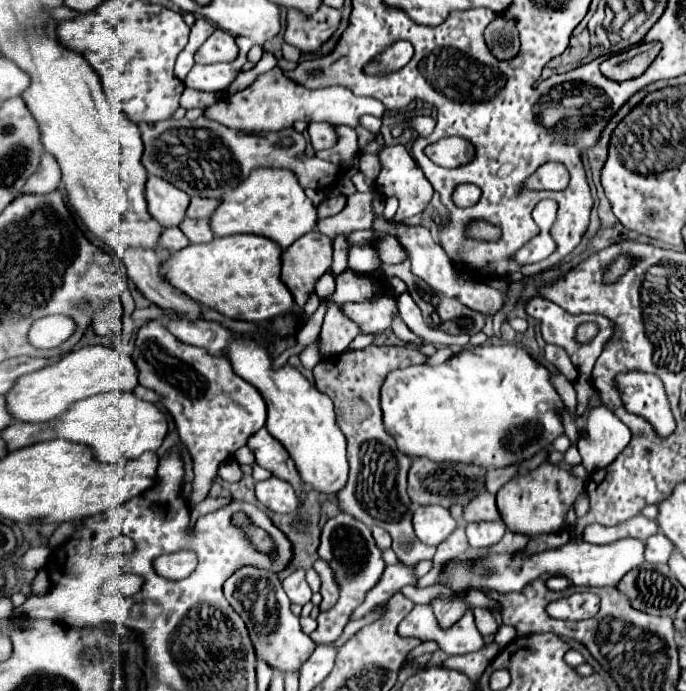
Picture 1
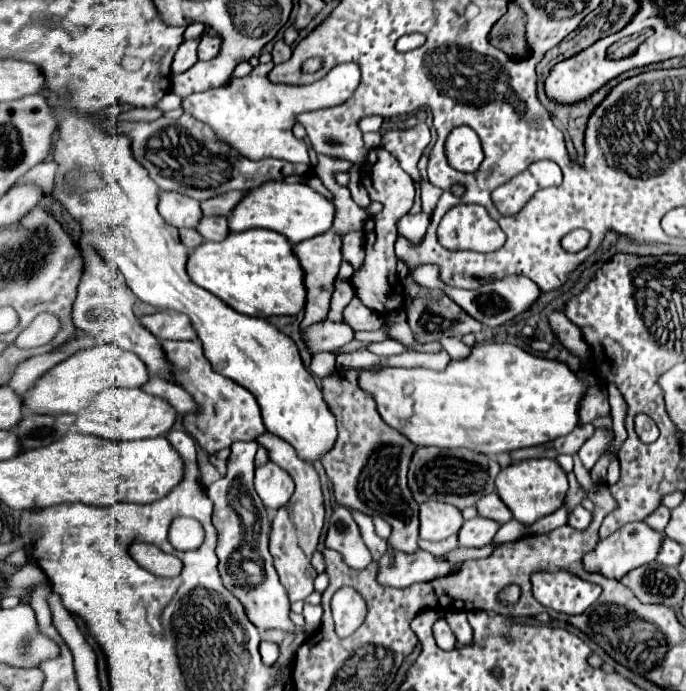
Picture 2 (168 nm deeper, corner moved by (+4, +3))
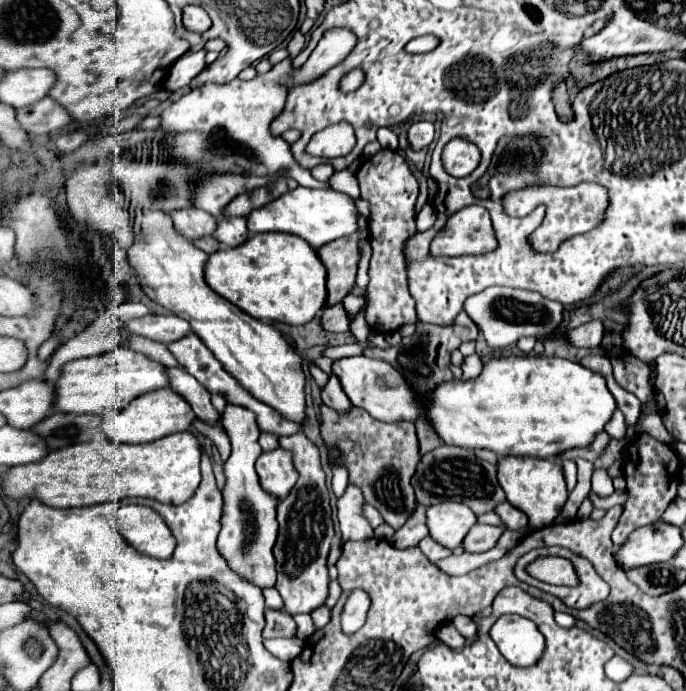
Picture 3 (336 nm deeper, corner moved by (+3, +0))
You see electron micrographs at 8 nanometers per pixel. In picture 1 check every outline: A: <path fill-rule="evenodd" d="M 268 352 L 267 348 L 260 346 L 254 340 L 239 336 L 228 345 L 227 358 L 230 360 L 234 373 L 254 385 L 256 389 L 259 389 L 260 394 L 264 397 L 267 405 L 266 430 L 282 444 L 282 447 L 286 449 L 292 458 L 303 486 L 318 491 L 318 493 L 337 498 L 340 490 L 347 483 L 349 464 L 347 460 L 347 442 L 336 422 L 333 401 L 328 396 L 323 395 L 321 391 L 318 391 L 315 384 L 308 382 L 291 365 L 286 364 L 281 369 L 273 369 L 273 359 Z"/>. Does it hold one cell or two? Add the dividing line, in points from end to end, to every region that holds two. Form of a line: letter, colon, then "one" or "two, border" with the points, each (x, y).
A: one

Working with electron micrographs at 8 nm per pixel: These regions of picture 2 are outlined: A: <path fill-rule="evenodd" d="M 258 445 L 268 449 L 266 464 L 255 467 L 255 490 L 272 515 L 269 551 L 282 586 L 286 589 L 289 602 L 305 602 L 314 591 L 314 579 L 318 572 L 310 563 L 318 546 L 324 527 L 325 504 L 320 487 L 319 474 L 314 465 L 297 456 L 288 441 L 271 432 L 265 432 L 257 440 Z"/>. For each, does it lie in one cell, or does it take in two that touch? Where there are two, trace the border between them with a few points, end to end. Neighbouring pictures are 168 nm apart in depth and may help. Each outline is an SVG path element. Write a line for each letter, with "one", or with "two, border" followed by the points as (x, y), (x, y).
A: two, border (268, 459), (285, 469), (294, 483), (294, 489), (289, 499), (271, 514)

